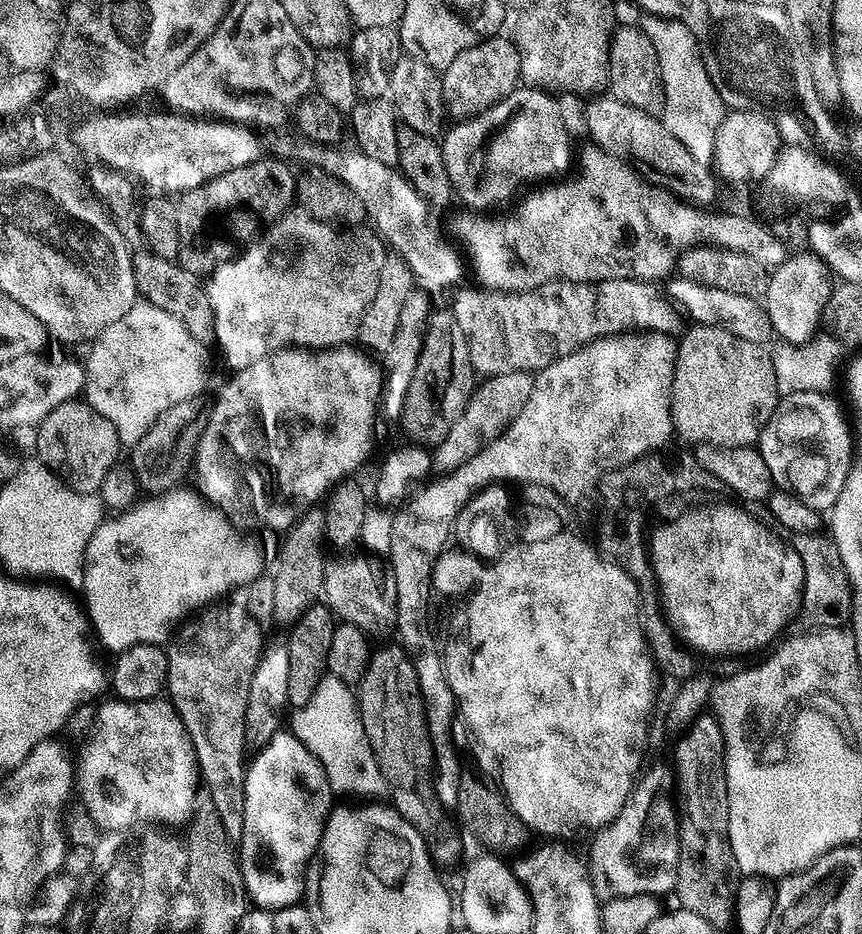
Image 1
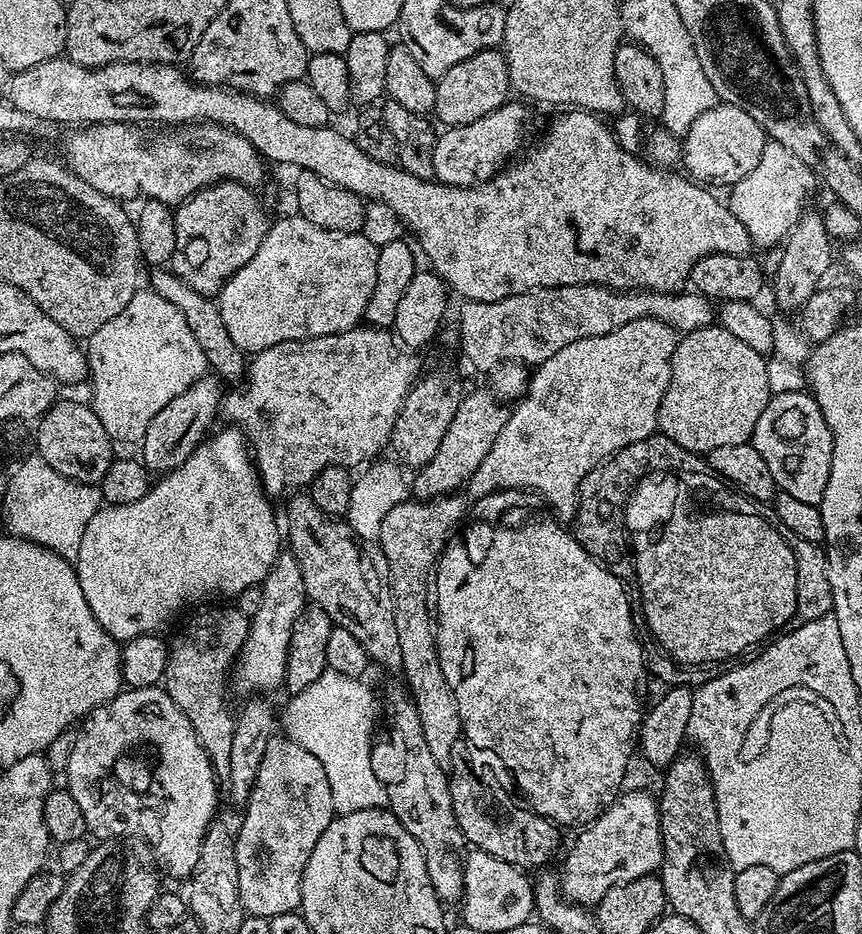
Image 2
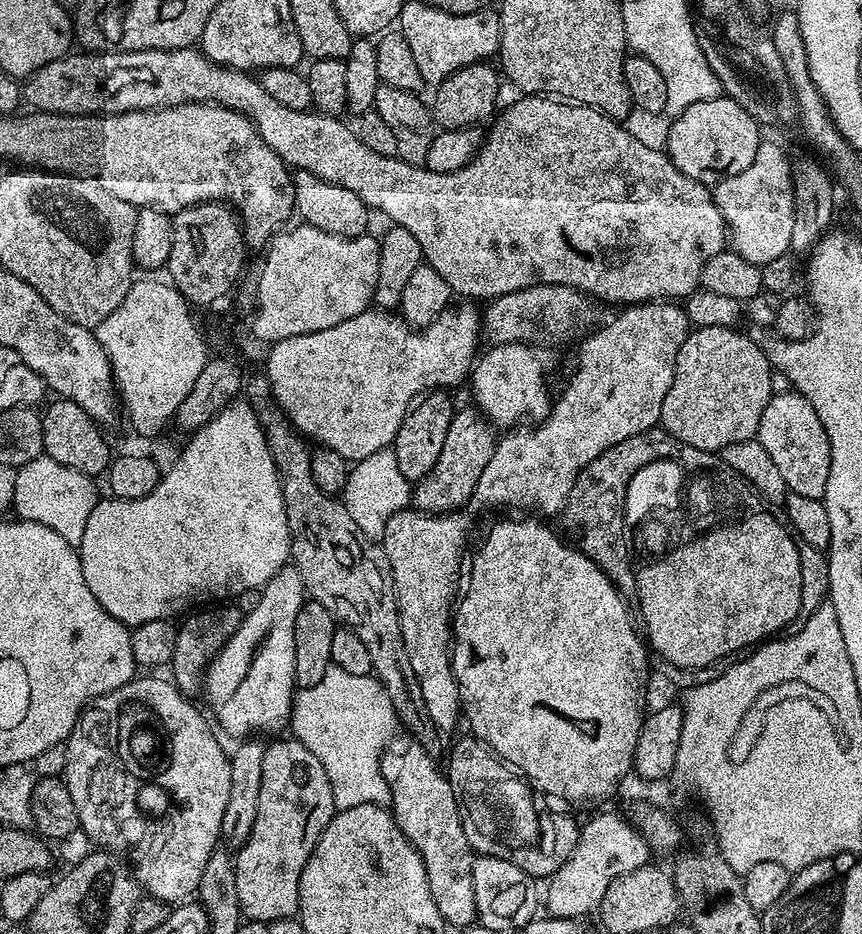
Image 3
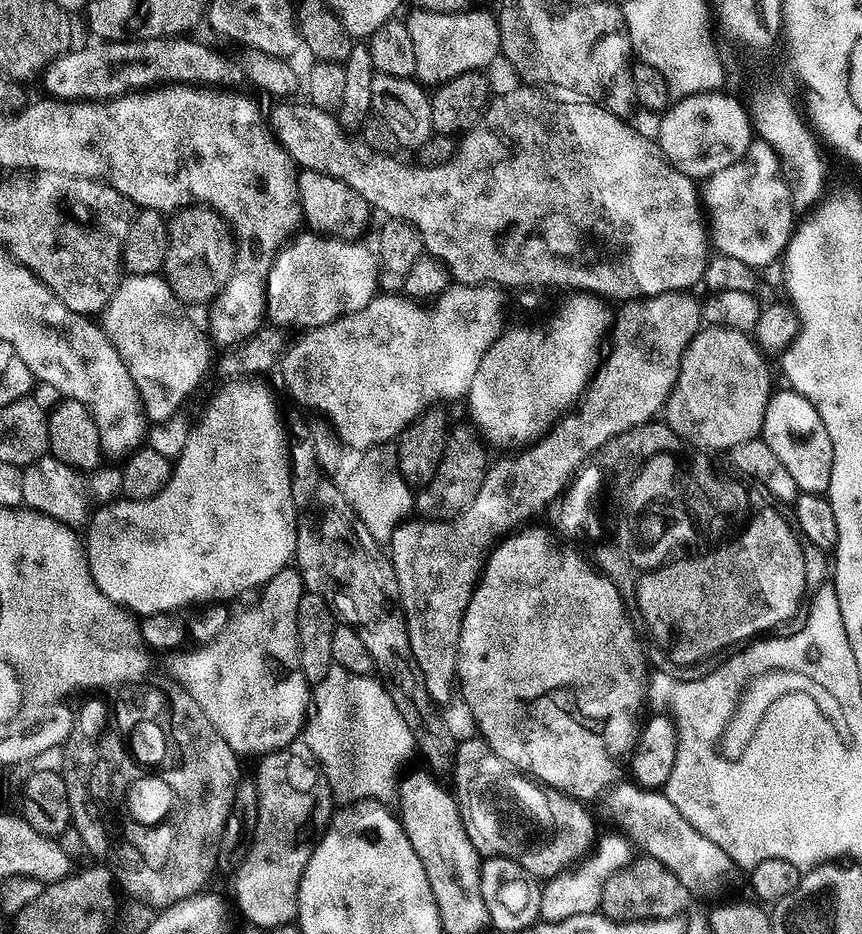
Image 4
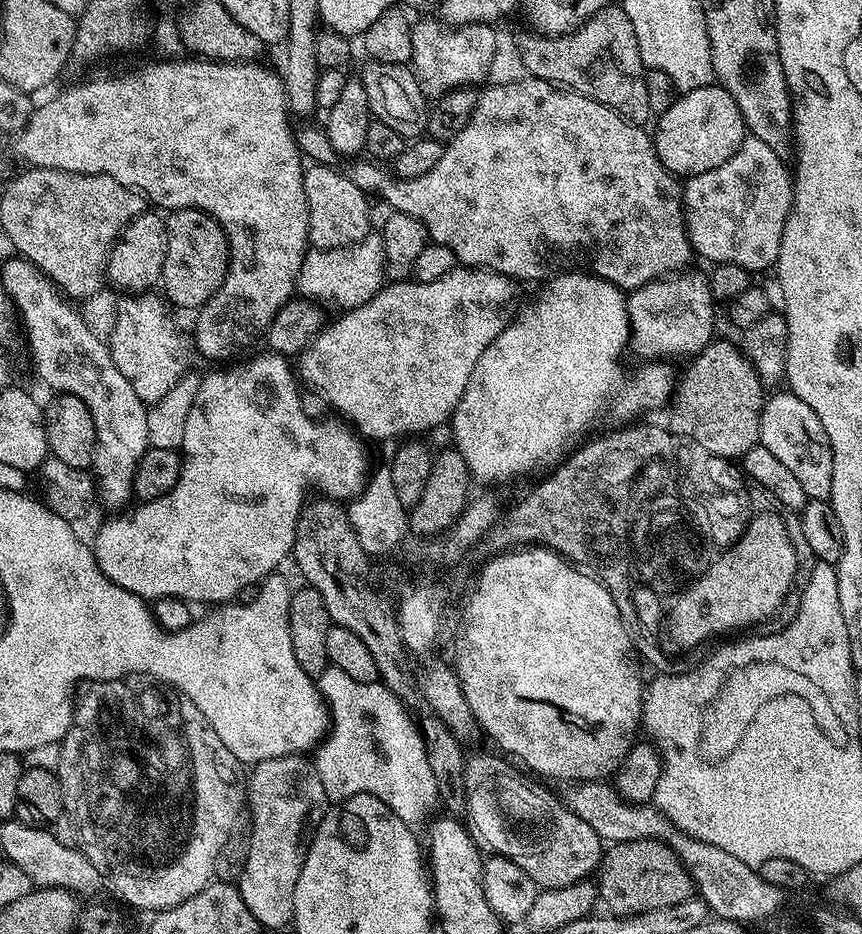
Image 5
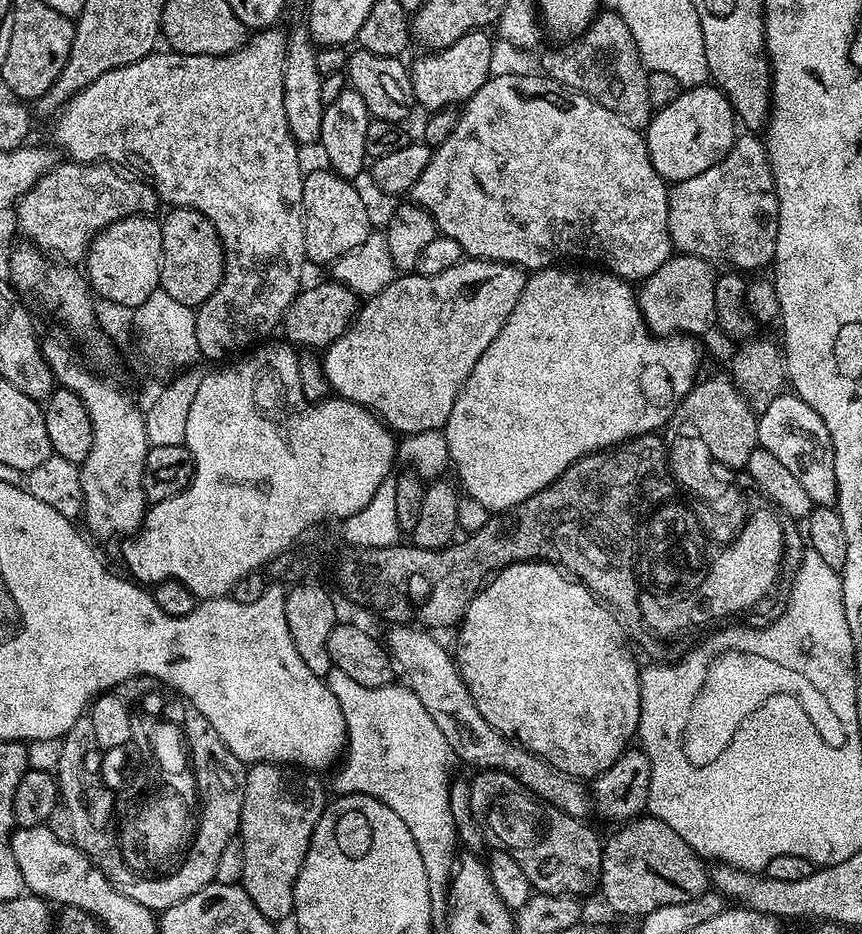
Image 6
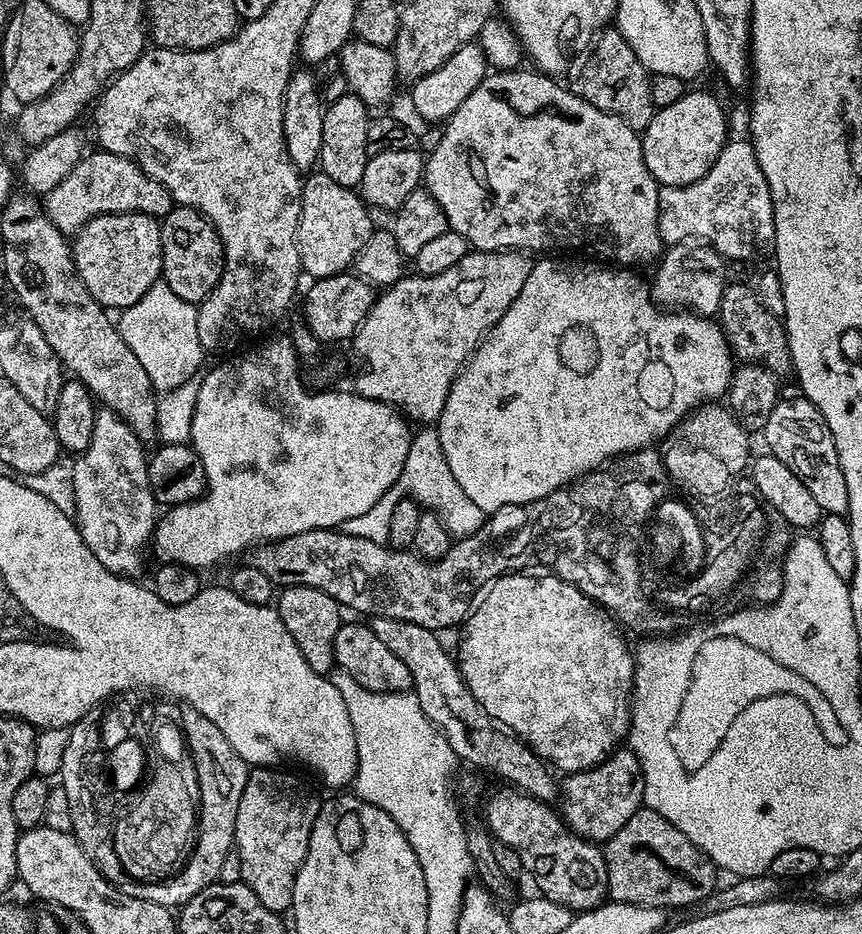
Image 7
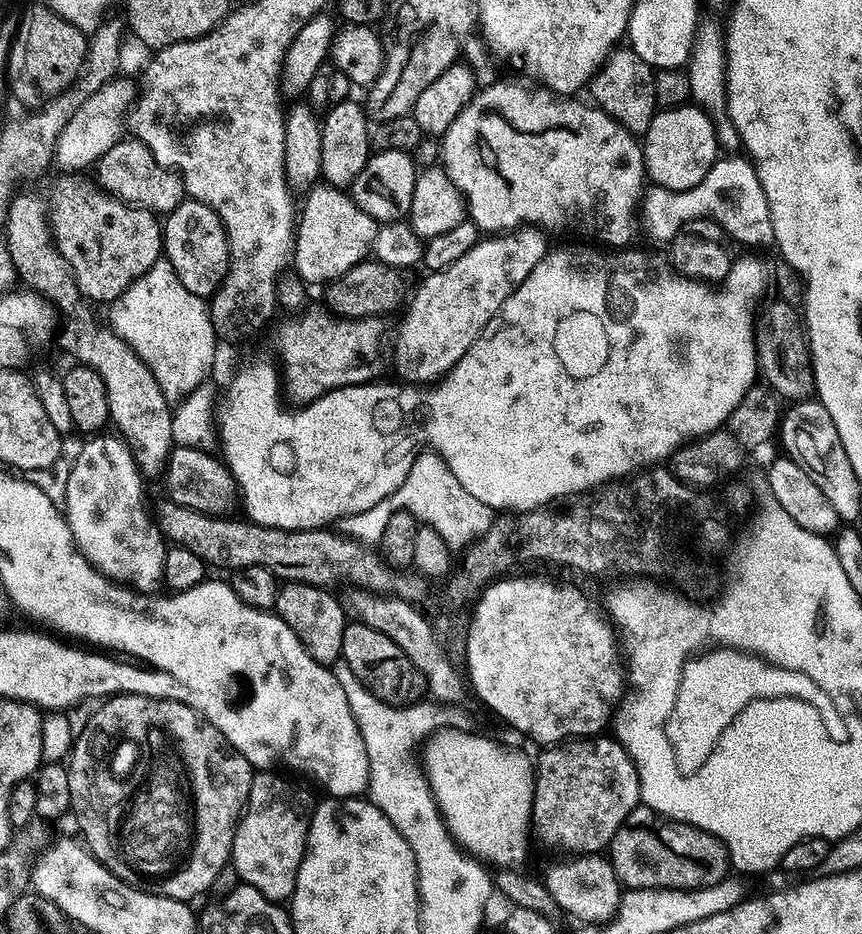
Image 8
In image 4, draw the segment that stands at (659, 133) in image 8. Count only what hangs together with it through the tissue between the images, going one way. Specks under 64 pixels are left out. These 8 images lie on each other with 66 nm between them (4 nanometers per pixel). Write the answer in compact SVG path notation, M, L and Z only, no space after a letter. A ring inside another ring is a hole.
M727 91L703 92L693 96L681 96L659 117L660 136L658 143L660 153L677 168L682 174L686 174L694 182L703 182L709 176L718 174L718 170L726 170L726 166L734 166L734 162L741 160L746 150L754 139L752 123L748 120L748 112L743 103L732 96L727 96Z

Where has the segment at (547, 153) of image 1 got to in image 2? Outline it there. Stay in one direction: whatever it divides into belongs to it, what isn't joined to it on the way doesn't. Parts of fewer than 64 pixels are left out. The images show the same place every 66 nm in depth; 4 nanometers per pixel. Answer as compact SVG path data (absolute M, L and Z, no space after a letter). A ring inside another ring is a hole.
M519 103L503 104L498 110L486 114L486 118L478 118L478 122L470 122L466 126L445 127L444 133L441 131L437 135L434 146L435 179L441 184L459 188L470 188L473 184L492 179L521 151L520 143L524 140L524 127L528 124L529 105Z

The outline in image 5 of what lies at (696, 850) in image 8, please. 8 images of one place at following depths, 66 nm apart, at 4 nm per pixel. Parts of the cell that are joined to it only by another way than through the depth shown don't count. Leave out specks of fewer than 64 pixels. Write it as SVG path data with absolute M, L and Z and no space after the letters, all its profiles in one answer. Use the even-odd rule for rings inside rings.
M631 840L611 845L598 869L598 900L614 916L629 916L662 906L674 906L694 894L692 876L672 849L660 840Z

